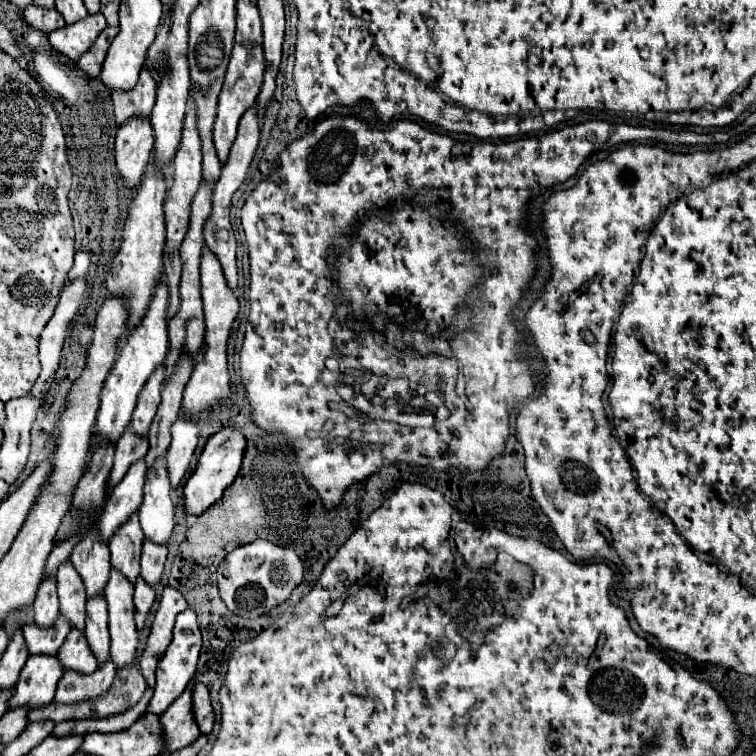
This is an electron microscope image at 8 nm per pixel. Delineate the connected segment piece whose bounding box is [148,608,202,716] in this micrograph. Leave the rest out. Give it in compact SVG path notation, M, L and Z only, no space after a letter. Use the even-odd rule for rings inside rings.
M186 608L178 618L176 618L176 626L174 626L174 638L166 650L166 654L162 656L162 660L158 662L156 668L156 686L154 686L154 696L148 704L148 712L152 714L162 714L168 710L168 706L186 690L188 682L194 678L196 674L196 664L198 664L198 656L202 650L202 636L200 636L200 626L198 626L198 618L196 612L192 608Z

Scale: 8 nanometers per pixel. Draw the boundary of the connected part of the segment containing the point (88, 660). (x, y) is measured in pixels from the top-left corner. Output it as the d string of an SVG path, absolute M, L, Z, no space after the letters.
M70 630L64 646L60 648L60 654L56 654L64 670L76 670L78 674L92 674L98 668L96 658L92 658L92 652L88 650L88 642L84 634L76 634L76 630Z

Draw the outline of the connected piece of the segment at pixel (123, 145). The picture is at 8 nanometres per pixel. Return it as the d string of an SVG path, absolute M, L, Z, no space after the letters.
M132 116L116 128L116 168L130 188L138 186L154 148L154 130L146 116Z

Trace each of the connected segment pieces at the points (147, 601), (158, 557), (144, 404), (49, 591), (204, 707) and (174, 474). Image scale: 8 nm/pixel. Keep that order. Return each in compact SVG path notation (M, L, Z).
M138 578L136 586L134 586L134 606L136 606L136 626L138 626L138 630L144 628L144 622L150 614L154 600L156 600L154 590L142 578Z
M144 542L140 568L142 568L142 578L144 578L150 586L156 586L156 584L160 582L162 572L164 572L166 554L168 554L168 550L166 550L164 546L156 546L154 542Z
M164 366L156 370L152 378L148 378L144 390L140 392L138 406L132 414L132 428L136 430L138 436L146 436L148 428L156 416L158 404L160 404L160 392L162 392L162 380L164 380Z
M48 578L48 582L40 582L36 600L34 600L34 622L40 628L52 628L56 618L60 616L58 612L58 598L56 598L56 578Z
M196 682L192 688L192 714L202 734L210 734L214 726L214 712L210 706L208 688L202 682Z
M180 416L176 420L176 426L172 426L172 444L166 454L166 464L168 464L168 476L172 490L176 490L188 472L190 460L194 456L198 444L198 426L194 420L188 420Z

